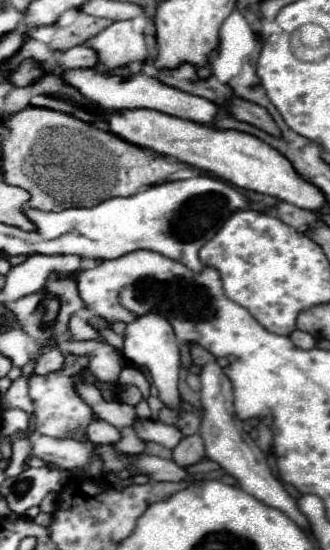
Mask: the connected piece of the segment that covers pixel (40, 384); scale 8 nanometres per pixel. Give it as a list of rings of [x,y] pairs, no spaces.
[[[65,356],[65,366],[61,372],[47,374],[47,376],[31,376],[29,380],[29,394],[35,404],[35,430],[39,434],[47,434],[53,438],[85,438],[85,428],[93,420],[93,410],[79,398],[79,394],[73,390],[73,386],[81,380],[77,374],[87,368],[89,358],[87,356]]]

